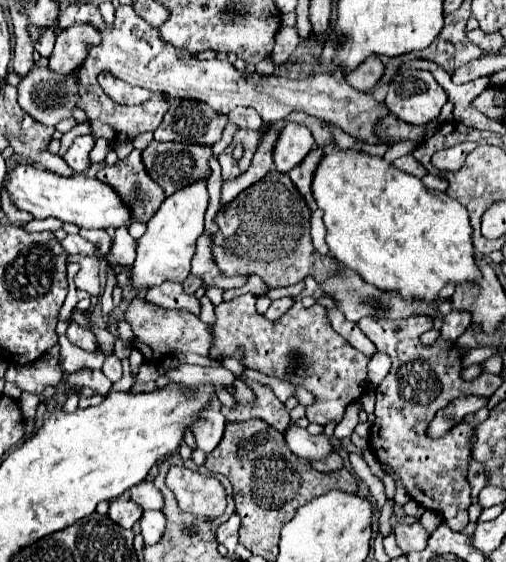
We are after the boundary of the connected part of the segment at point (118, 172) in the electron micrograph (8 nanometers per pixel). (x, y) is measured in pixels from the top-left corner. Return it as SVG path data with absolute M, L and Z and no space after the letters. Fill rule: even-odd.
M133 149L125 161L97 171L97 179L111 185L111 189L115 189L119 197L131 205L133 221L149 221L165 199L163 189L147 175L141 151L137 149Z

